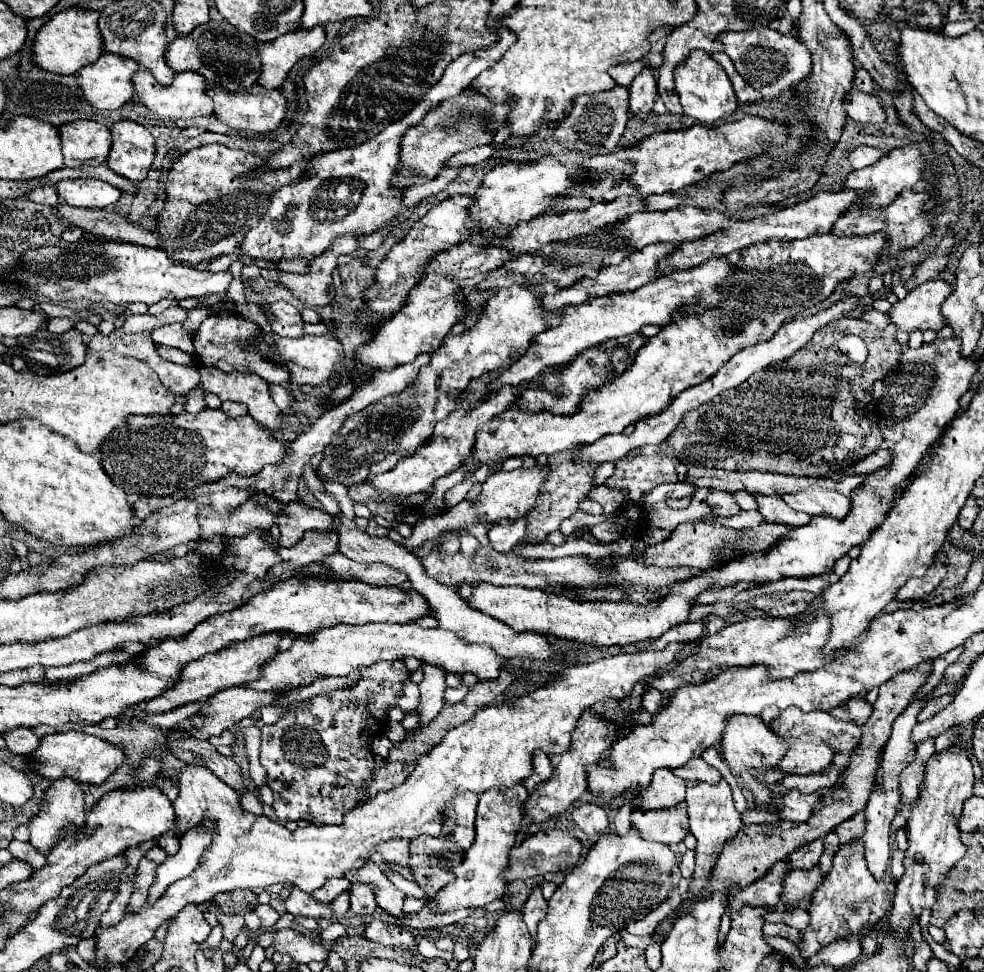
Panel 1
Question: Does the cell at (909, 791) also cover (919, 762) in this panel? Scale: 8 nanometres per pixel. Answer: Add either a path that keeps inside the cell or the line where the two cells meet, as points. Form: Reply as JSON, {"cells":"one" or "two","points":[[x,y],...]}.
{"cells":"one","points":[[911,777]]}

